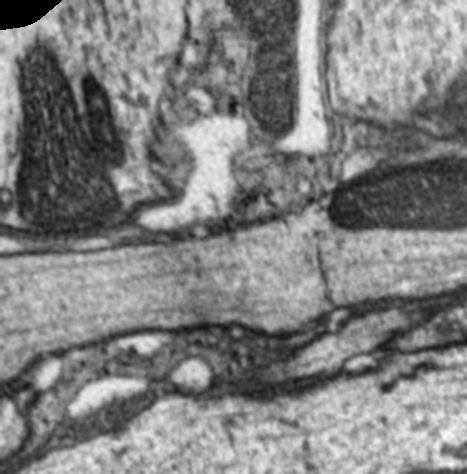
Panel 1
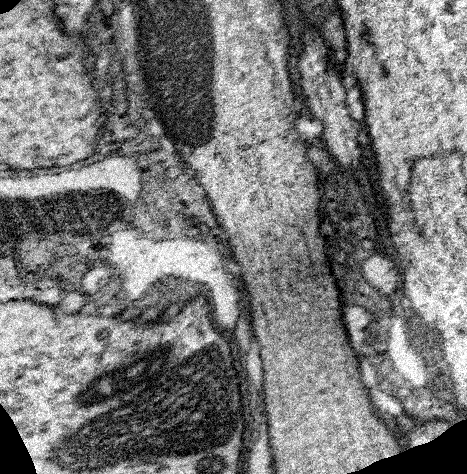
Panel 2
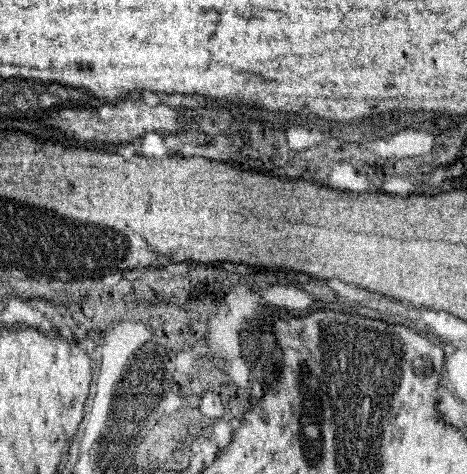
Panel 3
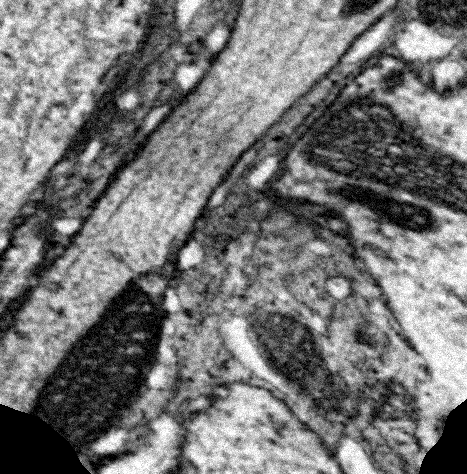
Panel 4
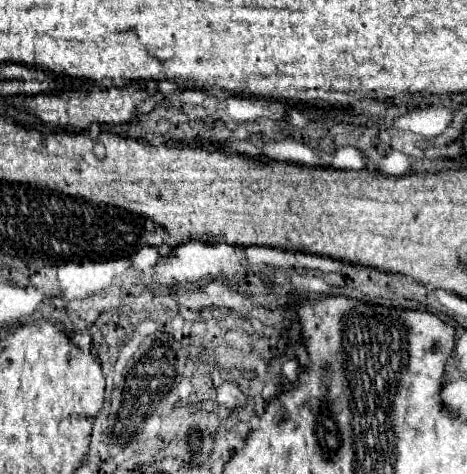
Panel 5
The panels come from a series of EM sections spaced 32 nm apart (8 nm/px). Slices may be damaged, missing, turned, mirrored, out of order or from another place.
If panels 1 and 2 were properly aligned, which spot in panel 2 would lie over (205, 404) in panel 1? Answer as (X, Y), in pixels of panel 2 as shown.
(410, 260)

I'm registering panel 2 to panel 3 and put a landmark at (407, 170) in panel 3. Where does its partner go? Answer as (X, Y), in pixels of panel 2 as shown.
(385, 374)

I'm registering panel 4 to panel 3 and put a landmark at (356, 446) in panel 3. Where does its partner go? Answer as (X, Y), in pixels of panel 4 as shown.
(426, 175)

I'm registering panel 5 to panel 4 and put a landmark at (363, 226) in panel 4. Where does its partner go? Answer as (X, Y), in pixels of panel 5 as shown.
(298, 391)

